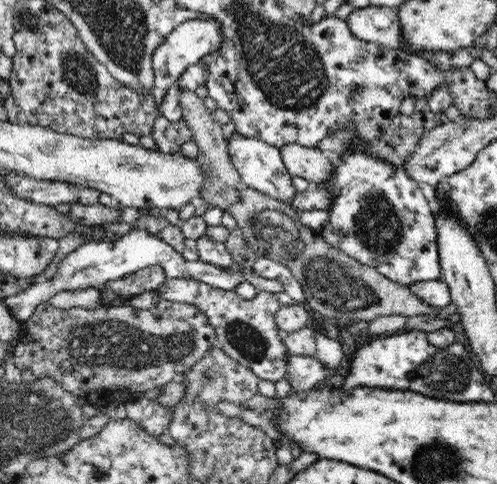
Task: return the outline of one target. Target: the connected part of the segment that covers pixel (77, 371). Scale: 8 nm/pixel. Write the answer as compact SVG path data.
M161 299L156 306L148 308L148 310L132 308L131 306L124 305L106 307L104 304L100 306L100 308L96 308L96 310L86 310L79 306L74 306L74 308L56 308L49 302L46 302L39 304L36 307L36 310L32 313L32 316L25 320L23 325L25 332L27 333L25 334L25 337L22 337L15 344L12 357L18 369L32 370L32 375L37 377L37 380L38 378L44 378L44 376L48 376L49 378L56 380L65 388L65 390L67 390L67 392L72 392L75 396L86 401L88 405L101 408L109 403L123 404L131 400L133 397L143 396L153 388L166 385L168 382L185 377L188 369L192 368L192 366L196 364L196 361L202 359L206 353L210 352L212 348L214 348L214 346L217 346L217 336L212 325L208 322L208 319L209 318L206 318L206 315L198 306L194 306L193 304L184 304L183 302L170 302L164 299Z

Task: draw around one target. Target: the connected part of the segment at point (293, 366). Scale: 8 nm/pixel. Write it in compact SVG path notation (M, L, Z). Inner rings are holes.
M287 356L288 374L286 380L292 391L298 393L311 390L327 377L327 368L320 363L317 356Z

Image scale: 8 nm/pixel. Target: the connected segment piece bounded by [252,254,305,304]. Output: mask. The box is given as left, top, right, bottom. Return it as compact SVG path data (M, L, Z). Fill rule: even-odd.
M259 254L252 270L262 278L270 278L270 280L282 282L286 294L289 294L298 304L305 300L303 287L297 281L297 273L284 266L282 261L275 261L263 254Z

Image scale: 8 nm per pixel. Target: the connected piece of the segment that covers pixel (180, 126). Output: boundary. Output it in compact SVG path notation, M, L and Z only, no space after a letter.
M159 113L151 130L151 137L157 148L164 153L173 153L180 150L180 146L189 137L188 127L184 120L170 122Z

